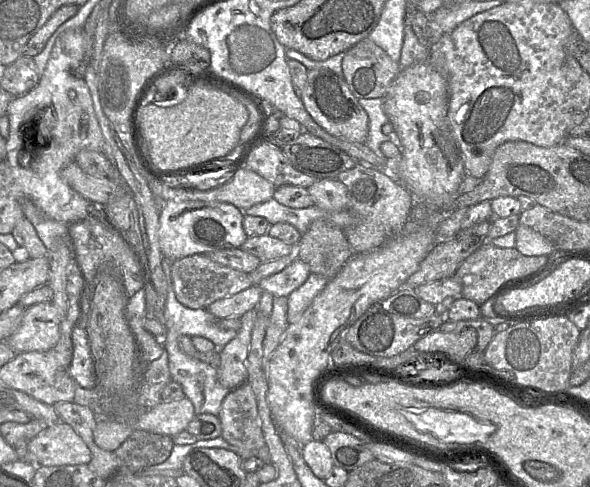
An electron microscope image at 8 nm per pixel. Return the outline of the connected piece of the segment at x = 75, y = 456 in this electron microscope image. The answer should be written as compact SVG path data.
M68 424L47 426L28 442L27 460L36 466L88 464L91 451Z

